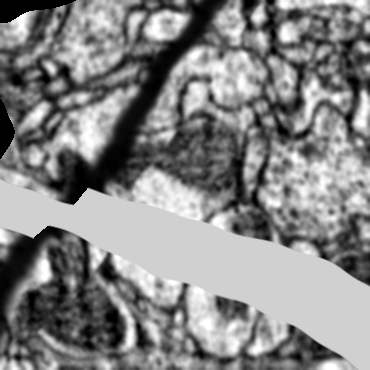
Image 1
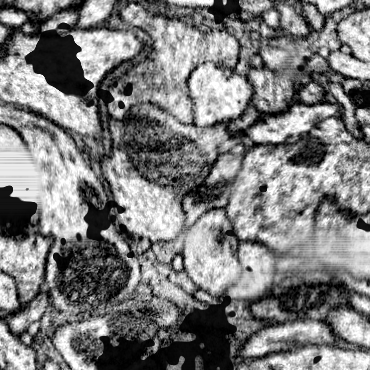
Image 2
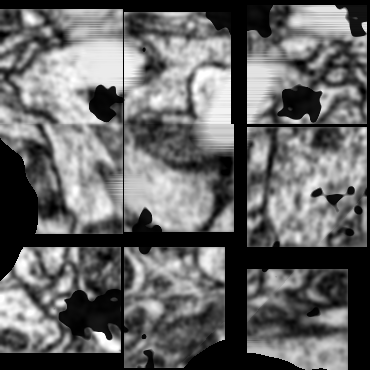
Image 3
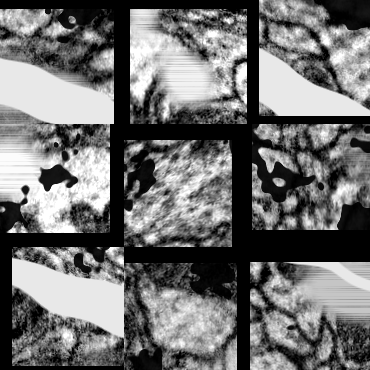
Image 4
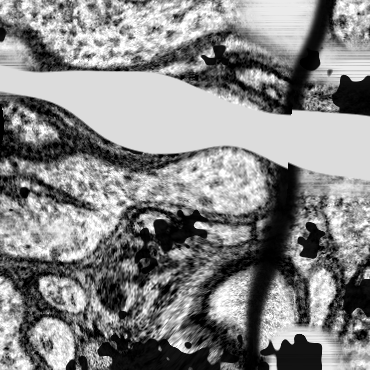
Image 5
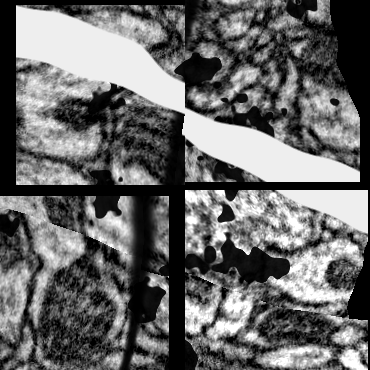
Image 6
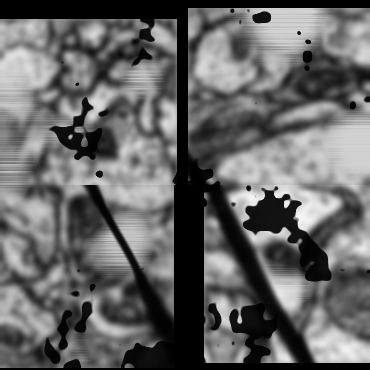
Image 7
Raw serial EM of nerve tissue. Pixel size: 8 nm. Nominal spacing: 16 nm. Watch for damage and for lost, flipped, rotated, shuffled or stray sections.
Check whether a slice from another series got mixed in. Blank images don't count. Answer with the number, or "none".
5

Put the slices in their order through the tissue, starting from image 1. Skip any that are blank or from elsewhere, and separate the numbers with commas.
1, 6, 4, 3, 7, 2

